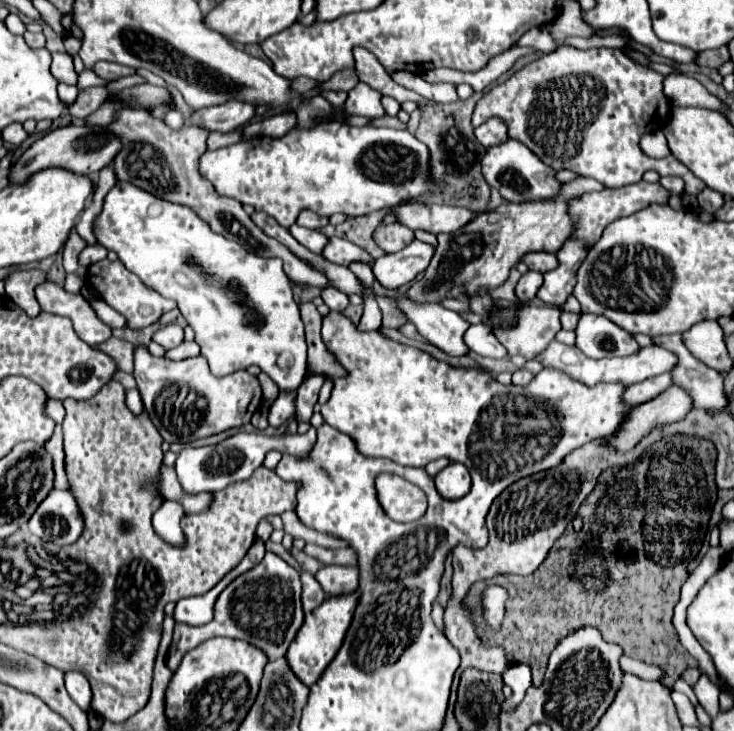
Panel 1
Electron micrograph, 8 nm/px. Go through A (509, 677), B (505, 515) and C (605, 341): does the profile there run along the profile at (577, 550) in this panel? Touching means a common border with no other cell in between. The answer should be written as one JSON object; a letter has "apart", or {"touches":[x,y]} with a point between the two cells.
{"A":{"touches":[530,668]},"B":{"touches":[615,465]},"C":"apart"}

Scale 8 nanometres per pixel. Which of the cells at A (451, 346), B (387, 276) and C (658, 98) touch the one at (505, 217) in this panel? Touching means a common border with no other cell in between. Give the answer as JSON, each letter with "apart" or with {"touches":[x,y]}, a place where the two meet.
{"A":{"touches":[419,300]},"B":{"touches":[430,260]},"C":{"touches":[595,179]}}

